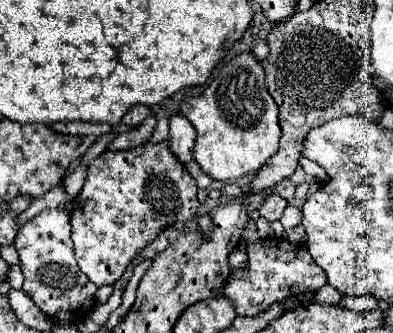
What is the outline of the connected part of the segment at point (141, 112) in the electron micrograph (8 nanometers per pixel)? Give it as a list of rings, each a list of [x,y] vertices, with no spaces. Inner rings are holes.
[[[132,106],[126,112],[126,116],[122,118],[122,124],[128,126],[128,128],[136,128],[148,114],[150,114],[150,108],[148,106]]]

